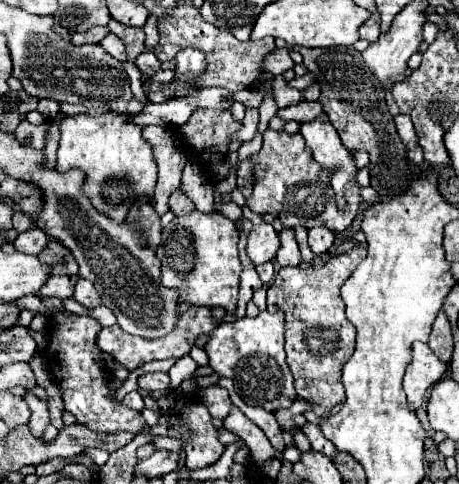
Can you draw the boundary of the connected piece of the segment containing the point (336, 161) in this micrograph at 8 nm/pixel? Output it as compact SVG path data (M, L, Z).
M321 115L315 121L303 123L299 131L307 143L307 147L313 151L313 159L329 171L331 175L331 187L335 191L337 207L345 207L345 191L347 183L357 177L357 165L351 157L351 153L341 143L335 127L329 123L327 115Z

